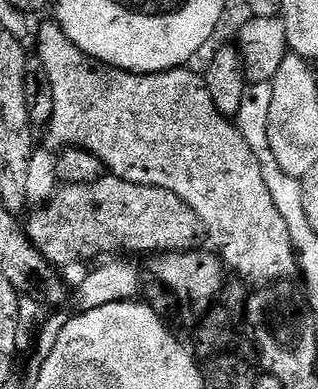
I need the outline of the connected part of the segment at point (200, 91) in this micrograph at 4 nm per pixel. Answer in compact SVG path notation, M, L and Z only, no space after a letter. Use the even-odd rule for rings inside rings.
M50 20L42 27L37 27L36 38L38 34L38 58L37 61L48 72L48 80L52 84L52 100L54 101L54 111L52 112L52 120L48 127L50 133L49 149L54 152L61 151L63 148L75 146L81 150L87 150L102 161L103 167L113 177L123 178L132 184L140 184L141 186L155 186L156 188L164 188L172 191L176 196L180 196L180 200L184 200L184 204L188 204L196 212L196 216L200 216L205 233L208 238L214 241L213 249L219 258L231 271L234 270L239 279L247 284L273 284L283 280L293 279L293 274L299 273L298 258L294 255L292 248L292 240L288 236L288 224L284 224L284 216L280 216L280 211L276 209L275 202L272 201L272 192L268 192L268 184L264 184L264 176L260 164L254 158L252 148L248 148L248 144L244 140L244 136L238 130L237 125L231 119L226 118L217 110L216 104L213 103L212 96L206 87L206 79L200 75L193 75L192 72L185 68L176 70L165 70L162 74L129 74L127 70L118 70L114 66L105 66L102 62L98 62L92 56L88 56L80 48L76 48L76 44L72 44L72 40L68 40L68 36L63 32L62 27L57 21Z

